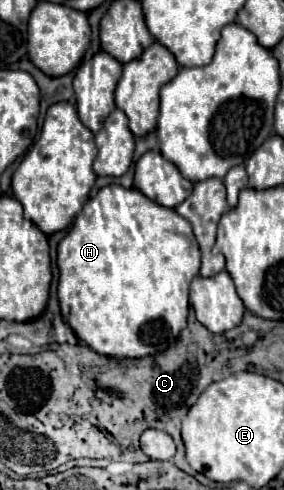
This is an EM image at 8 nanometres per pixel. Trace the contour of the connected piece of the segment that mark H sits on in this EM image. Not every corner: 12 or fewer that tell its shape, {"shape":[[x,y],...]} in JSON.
{"shape":[[109,184],[57,246],[63,320],[113,358],[169,348],[191,224]]}

